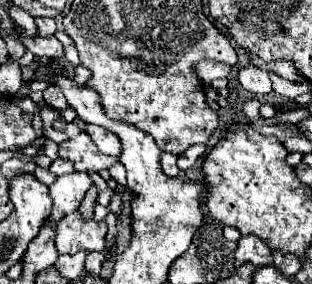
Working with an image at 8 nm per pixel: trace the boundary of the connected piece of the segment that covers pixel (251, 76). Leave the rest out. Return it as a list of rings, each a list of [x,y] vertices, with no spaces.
[[[251,64],[239,70],[239,82],[249,94],[255,94],[255,96],[267,96],[273,90],[269,74]]]

